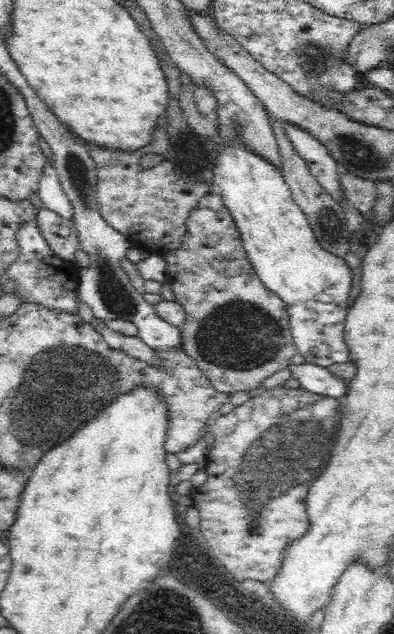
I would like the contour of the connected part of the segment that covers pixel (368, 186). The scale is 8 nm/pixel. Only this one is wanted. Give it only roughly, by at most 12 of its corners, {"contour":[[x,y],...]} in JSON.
{"contour":[[340,174],[346,200],[359,212],[374,207],[376,182]]}

